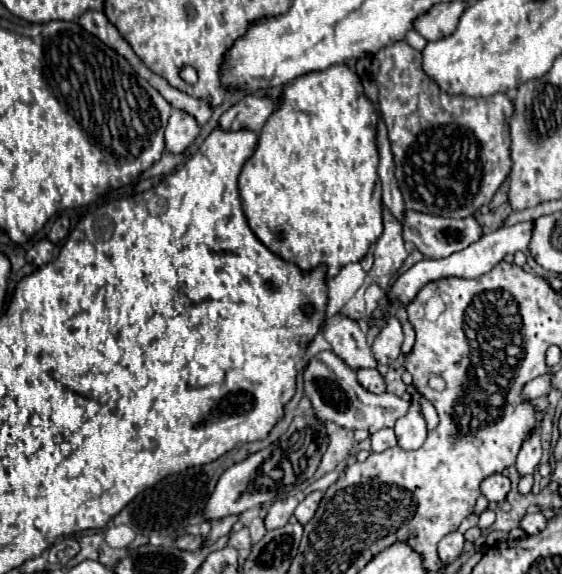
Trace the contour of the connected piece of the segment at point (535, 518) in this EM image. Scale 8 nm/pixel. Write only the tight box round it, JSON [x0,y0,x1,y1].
[520,512,546,534]

